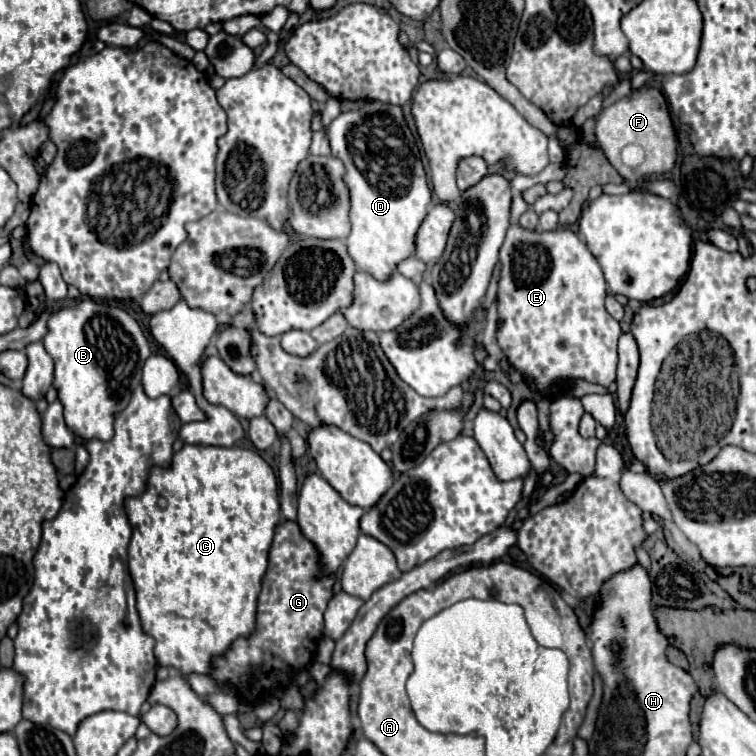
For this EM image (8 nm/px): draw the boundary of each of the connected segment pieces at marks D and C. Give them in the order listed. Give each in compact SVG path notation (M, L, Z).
M367 101L363 109L341 113L327 129L331 151L345 163L345 183L351 193L351 235L347 237L349 255L363 273L373 275L377 281L387 281L397 265L415 253L415 237L421 221L427 217L431 191L427 187L425 169L421 165L419 149L403 119L401 107Z
M185 445L175 453L173 465L169 469L153 467L149 473L147 489L137 497L125 499L125 511L133 527L133 537L129 545L129 573L137 591L137 611L141 617L143 631L155 639L155 659L161 667L173 667L181 675L189 677L193 673L209 675L213 669L213 659L223 657L231 643L239 637L249 637L255 629L257 619L257 593L261 593L261 579L269 565L269 547L275 535L275 527L281 523L279 507L279 483L267 461L253 449L241 447L207 447L207 445Z

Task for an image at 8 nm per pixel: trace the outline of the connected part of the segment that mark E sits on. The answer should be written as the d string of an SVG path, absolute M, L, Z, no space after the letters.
M513 223L509 225L507 237L503 241L499 263L497 345L501 347L503 357L509 361L509 365L515 367L523 377L527 377L545 397L559 397L577 379L609 387L615 381L617 341L623 331L619 321L615 321L605 311L605 277L579 235L565 227L553 231L535 231Z

